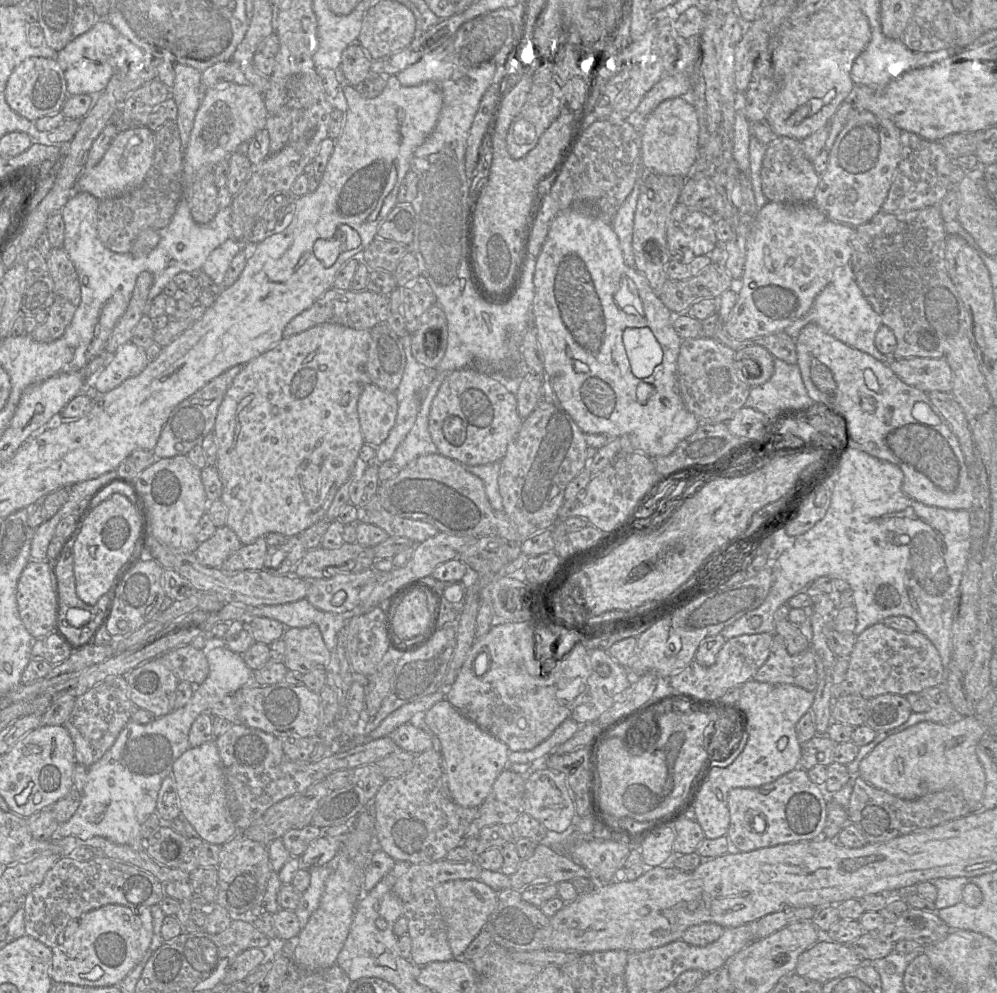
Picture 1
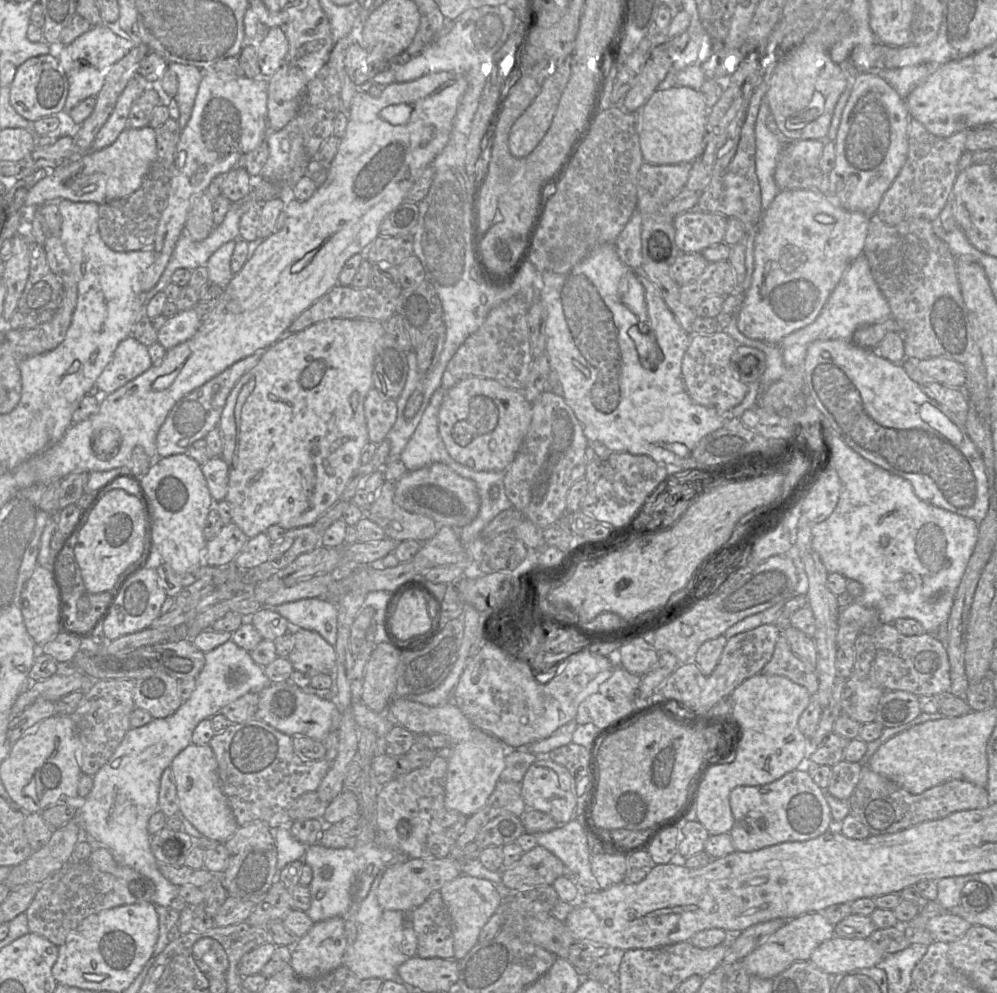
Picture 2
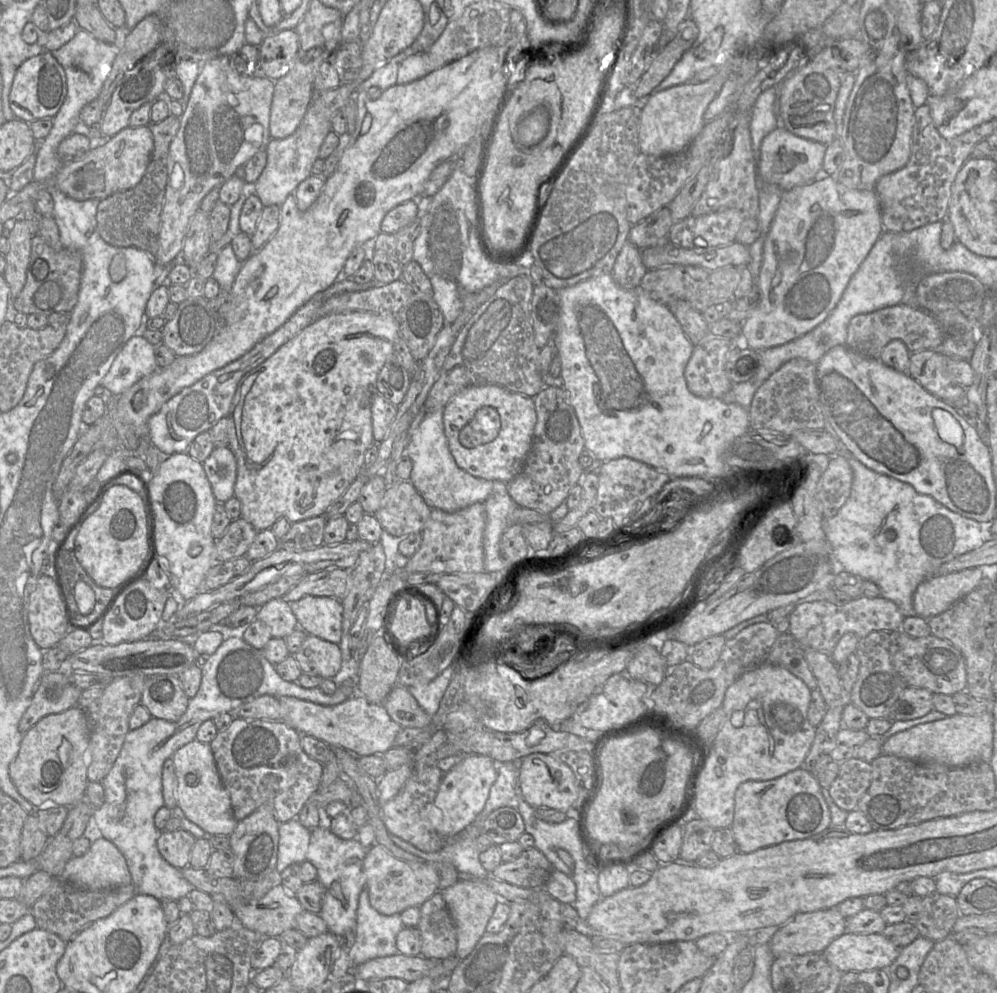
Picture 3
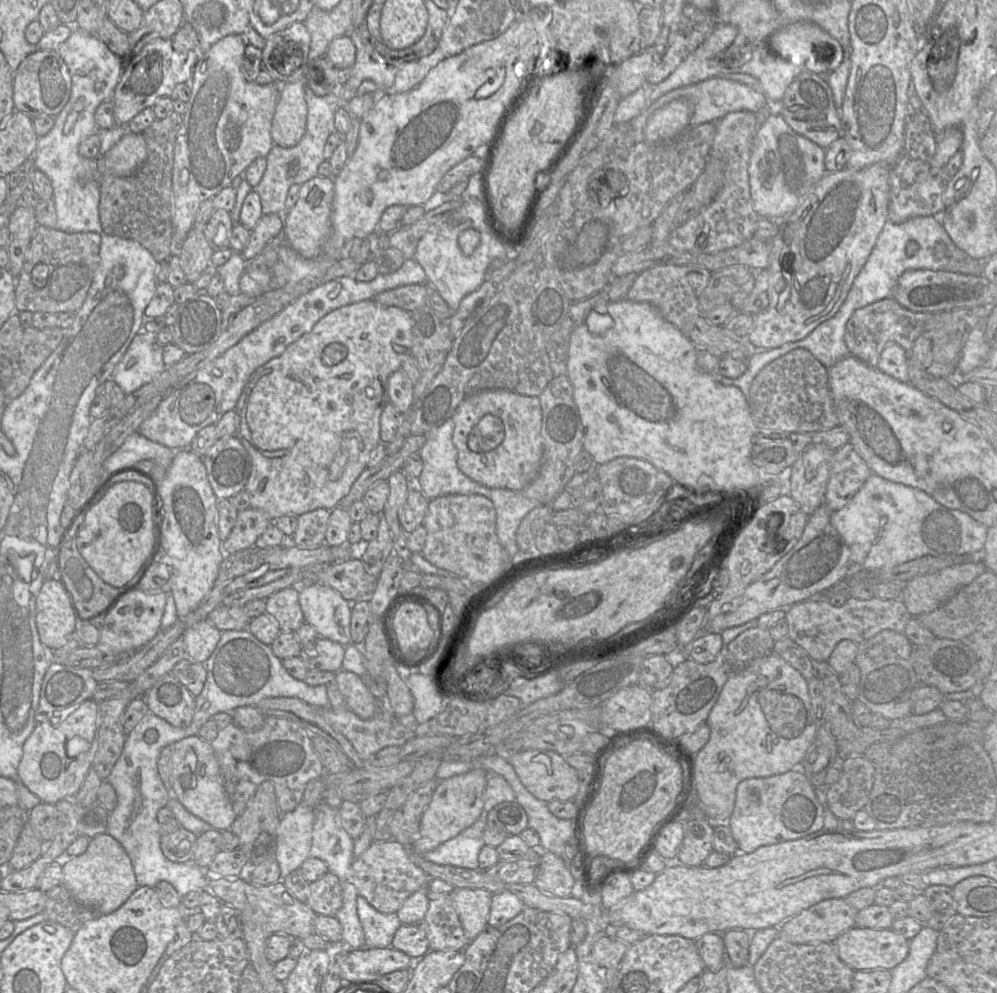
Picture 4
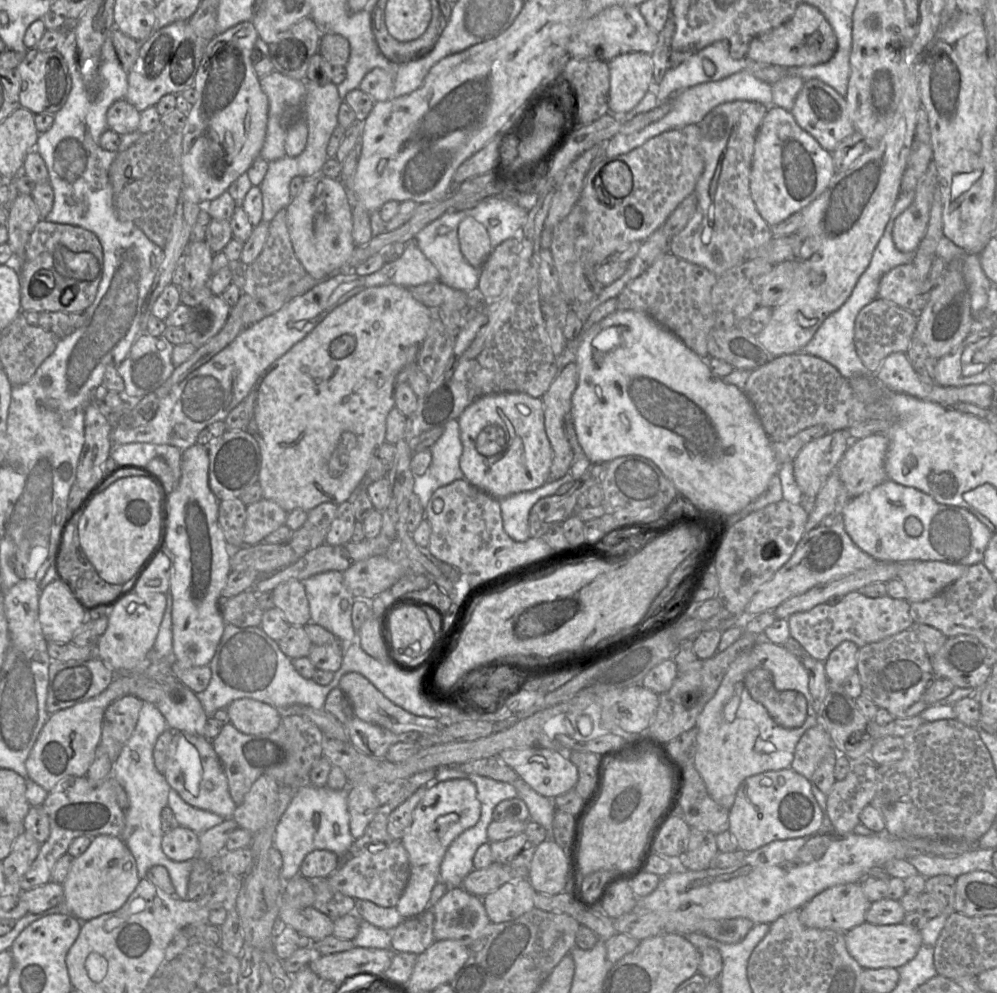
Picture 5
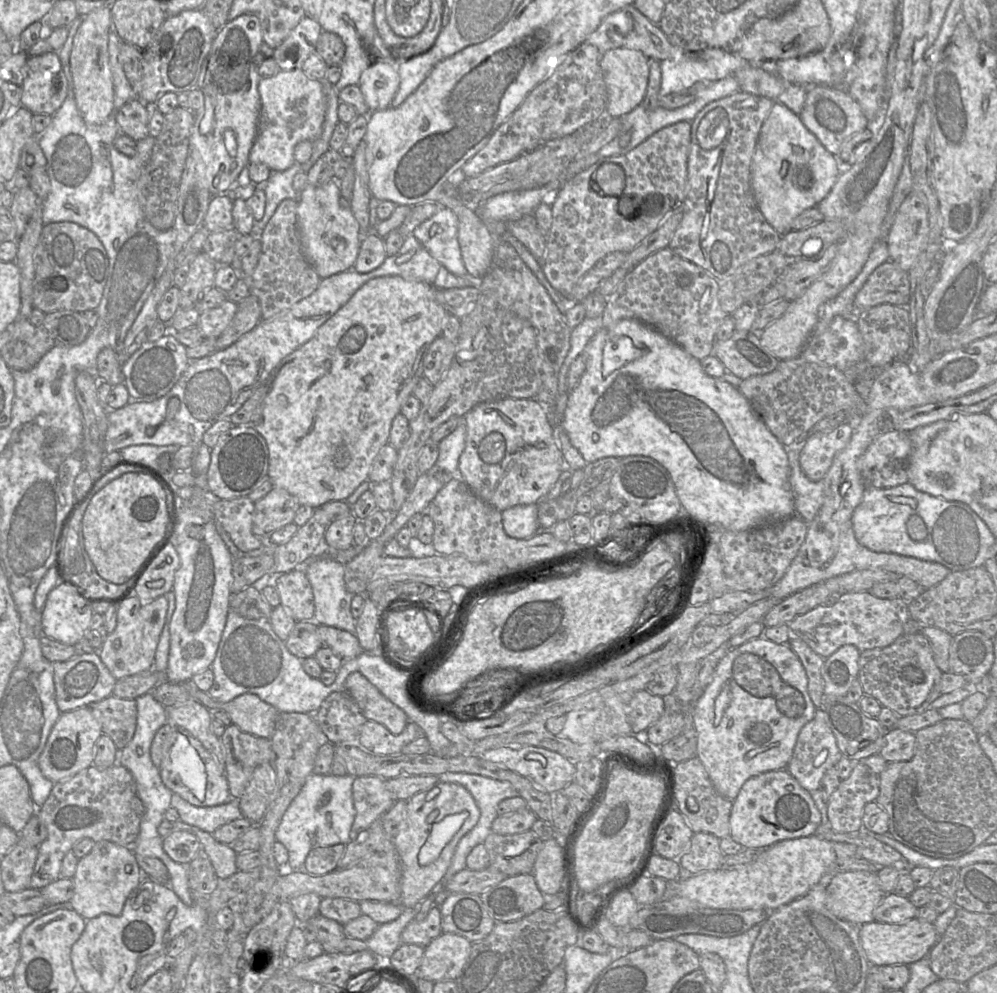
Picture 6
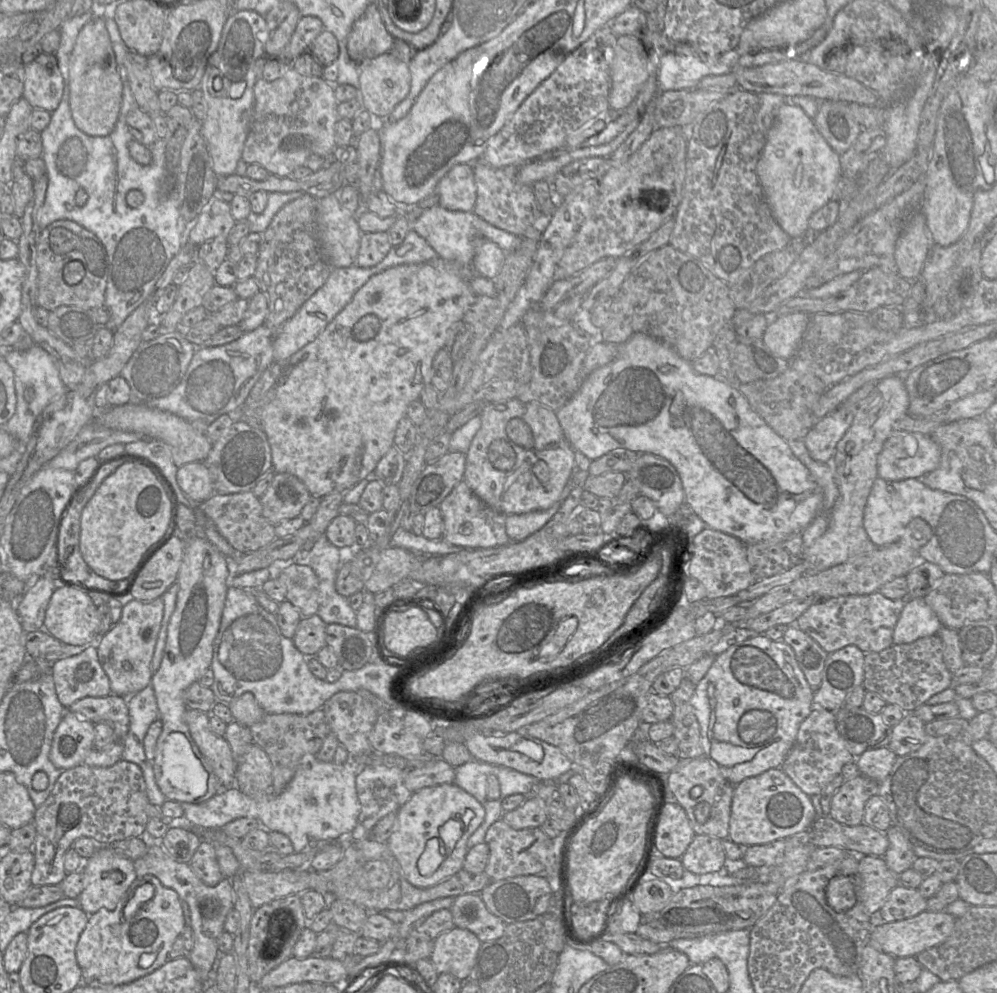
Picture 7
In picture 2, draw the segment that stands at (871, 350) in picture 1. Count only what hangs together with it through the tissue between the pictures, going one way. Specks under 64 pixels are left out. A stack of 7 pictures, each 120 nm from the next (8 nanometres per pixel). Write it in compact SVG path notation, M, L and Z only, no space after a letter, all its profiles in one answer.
M862 253L846 269L816 320L785 336L778 346L787 369L802 368L807 348L812 342L827 340L852 341L852 336L859 327L881 323L890 317L892 317L892 314L889 304L873 278L866 256Z

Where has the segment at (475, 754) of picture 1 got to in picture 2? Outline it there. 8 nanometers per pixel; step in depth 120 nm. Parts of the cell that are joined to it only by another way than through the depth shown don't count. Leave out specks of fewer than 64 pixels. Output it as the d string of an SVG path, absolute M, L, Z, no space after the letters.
M406 698L393 699L387 715L394 724L402 726L415 735L439 733L450 739L451 754L447 759L445 806L467 817L481 809L495 789L505 768L507 747L493 735L474 726L453 701L430 707Z

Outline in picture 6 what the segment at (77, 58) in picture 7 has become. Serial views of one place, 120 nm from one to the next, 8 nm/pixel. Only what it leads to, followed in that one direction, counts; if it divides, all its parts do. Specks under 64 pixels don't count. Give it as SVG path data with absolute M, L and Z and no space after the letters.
M101 7L87 14L78 28L70 54L70 69L73 78L75 101L83 120L89 125L101 125L115 112L114 88L109 62L108 38L110 31L115 31L111 19L111 7Z

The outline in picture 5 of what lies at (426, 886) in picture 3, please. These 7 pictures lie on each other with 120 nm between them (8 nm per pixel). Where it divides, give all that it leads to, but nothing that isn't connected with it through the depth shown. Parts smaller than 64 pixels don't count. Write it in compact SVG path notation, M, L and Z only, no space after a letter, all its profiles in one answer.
M401 840L376 844L358 852L329 877L329 884L339 893L355 900L367 900L378 906L396 907L410 878L409 855Z

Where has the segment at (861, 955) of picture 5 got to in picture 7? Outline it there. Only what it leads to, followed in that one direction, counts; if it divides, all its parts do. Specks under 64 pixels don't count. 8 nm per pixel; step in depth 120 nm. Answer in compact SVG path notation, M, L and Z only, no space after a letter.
M924 911L912 918L891 923L880 923L872 928L869 942L878 950L895 958L916 956L926 949L942 944L951 935L956 919L946 911Z

